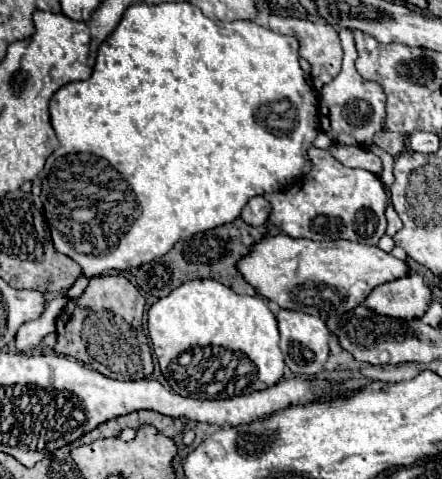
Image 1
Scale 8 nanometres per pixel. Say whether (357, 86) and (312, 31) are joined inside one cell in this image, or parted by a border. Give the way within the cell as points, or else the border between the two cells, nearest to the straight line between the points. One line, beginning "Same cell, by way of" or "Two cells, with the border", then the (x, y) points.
Two cells, with the border (318, 91), (339, 74), (342, 66), (343, 49), (338, 29)

